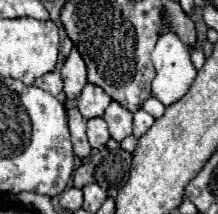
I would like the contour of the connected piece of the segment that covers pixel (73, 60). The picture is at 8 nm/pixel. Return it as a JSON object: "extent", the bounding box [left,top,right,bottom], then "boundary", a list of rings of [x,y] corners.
{"extent":[61,47,87,101],"boundary":[[[73,47],[69,57],[65,59],[65,63],[61,67],[61,77],[63,77],[63,91],[65,91],[67,99],[69,101],[75,99],[87,83],[87,67],[85,67],[85,61],[79,55],[77,47]]]}

